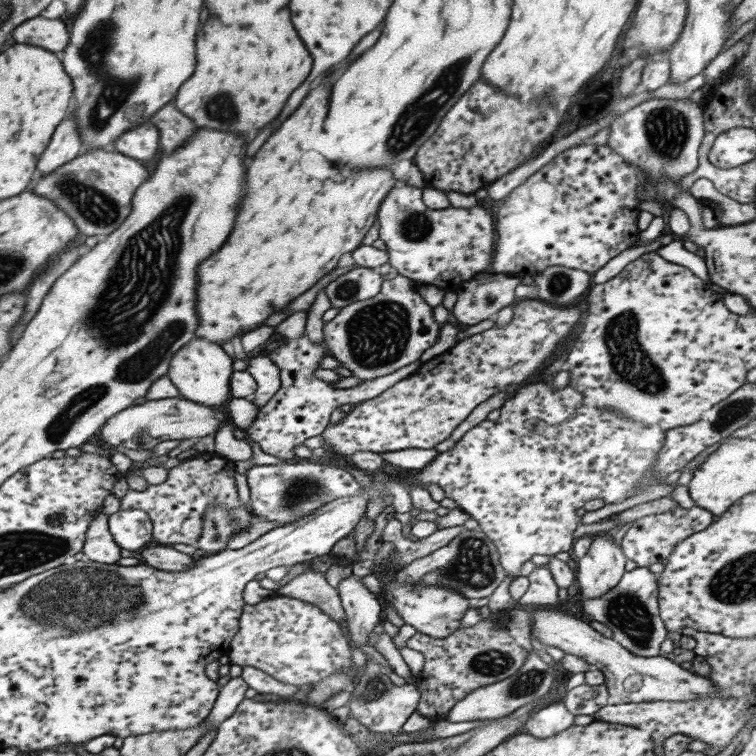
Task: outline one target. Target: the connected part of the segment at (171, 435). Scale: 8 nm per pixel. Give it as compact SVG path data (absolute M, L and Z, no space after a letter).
M183 397L163 398L131 405L105 420L100 430L100 438L111 446L123 446L129 450L150 449L166 440L198 440L201 436L214 434L215 430L230 420L230 416L215 407L185 400Z

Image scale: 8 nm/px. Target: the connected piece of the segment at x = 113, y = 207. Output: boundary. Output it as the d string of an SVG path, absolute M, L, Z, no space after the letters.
M93 148L83 149L82 152L81 156L63 164L49 176L41 176L33 192L55 200L55 204L59 204L59 208L63 208L63 212L67 212L67 216L75 220L78 232L100 238L113 232L129 216L131 196L149 178L149 172L140 161L112 149Z

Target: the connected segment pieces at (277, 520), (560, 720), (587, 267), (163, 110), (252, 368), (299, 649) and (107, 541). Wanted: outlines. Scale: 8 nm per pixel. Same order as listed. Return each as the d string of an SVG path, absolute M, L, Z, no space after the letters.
M310 459L302 464L279 462L275 465L253 465L245 471L244 475L249 489L249 504L247 506L249 511L258 520L274 523L275 527L292 524L305 516L310 516L311 512L315 512L323 504L331 503L331 500L345 498L345 496L357 496L362 488L341 465L318 459Z
M560 700L541 707L525 718L523 725L527 734L534 738L548 738L573 725L573 715Z
M575 144L563 152L555 155L549 162L541 166L539 170L533 172L525 182L513 188L509 194L503 199L503 204L499 206L495 212L495 235L494 245L492 248L492 259L490 260L488 271L496 274L512 275L514 278L523 279L524 277L535 277L551 266L561 266L574 270L581 270L586 274L594 274L604 266L611 258L619 255L623 250L635 246L638 240L639 230L636 227L637 215L639 212L636 198L635 187L640 181L640 175L634 167L630 167L621 156L613 152L609 146L597 144Z
M173 99L163 104L155 114L149 116L148 121L157 127L158 146L165 154L171 154L173 150L177 150L195 134L195 124L187 120L187 116L183 116L173 106Z
M267 355L251 357L247 362L245 370L256 383L256 390L251 401L259 408L279 390L279 369Z
M280 594L277 597L265 598L255 605L244 604L239 615L237 633L231 639L228 660L237 666L253 666L271 678L285 684L301 686L313 684L321 677L325 678L337 671L347 671L353 665L351 649L347 635L341 632L337 621L327 617L319 607L292 599Z
M98 513L91 520L85 532L85 540L81 549L84 559L99 564L116 564L121 558L121 549L115 544L107 528L108 516Z

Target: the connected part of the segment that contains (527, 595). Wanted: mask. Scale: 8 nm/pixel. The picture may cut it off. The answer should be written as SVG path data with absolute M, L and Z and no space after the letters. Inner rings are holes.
M535 566L527 575L529 586L518 598L519 606L526 604L543 607L557 602L557 585L546 566Z

